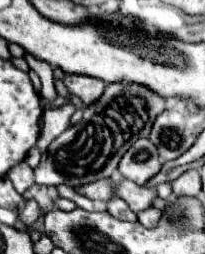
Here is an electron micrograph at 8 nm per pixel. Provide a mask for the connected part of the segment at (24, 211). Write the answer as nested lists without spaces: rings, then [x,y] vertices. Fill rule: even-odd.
[[[27,200],[27,204],[23,208],[19,208],[19,220],[23,220],[25,224],[33,226],[45,212],[39,208],[39,204],[35,200]]]

